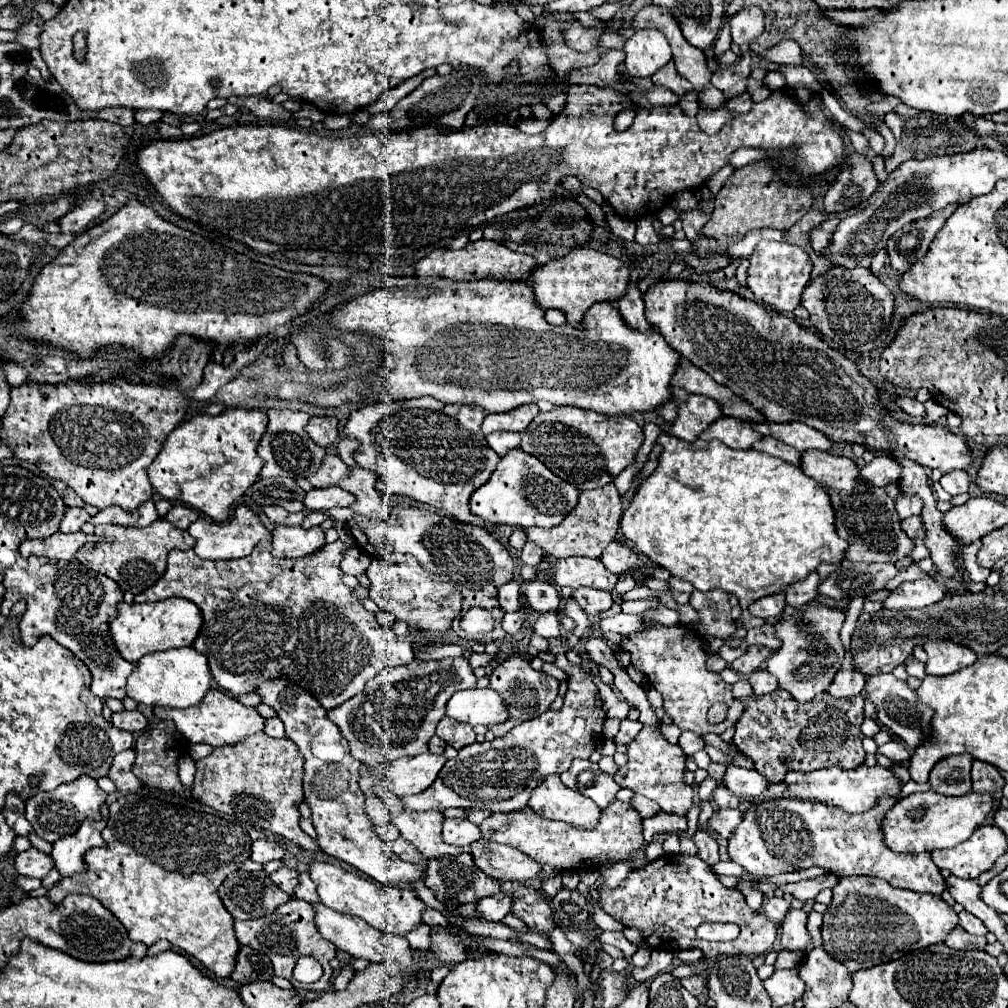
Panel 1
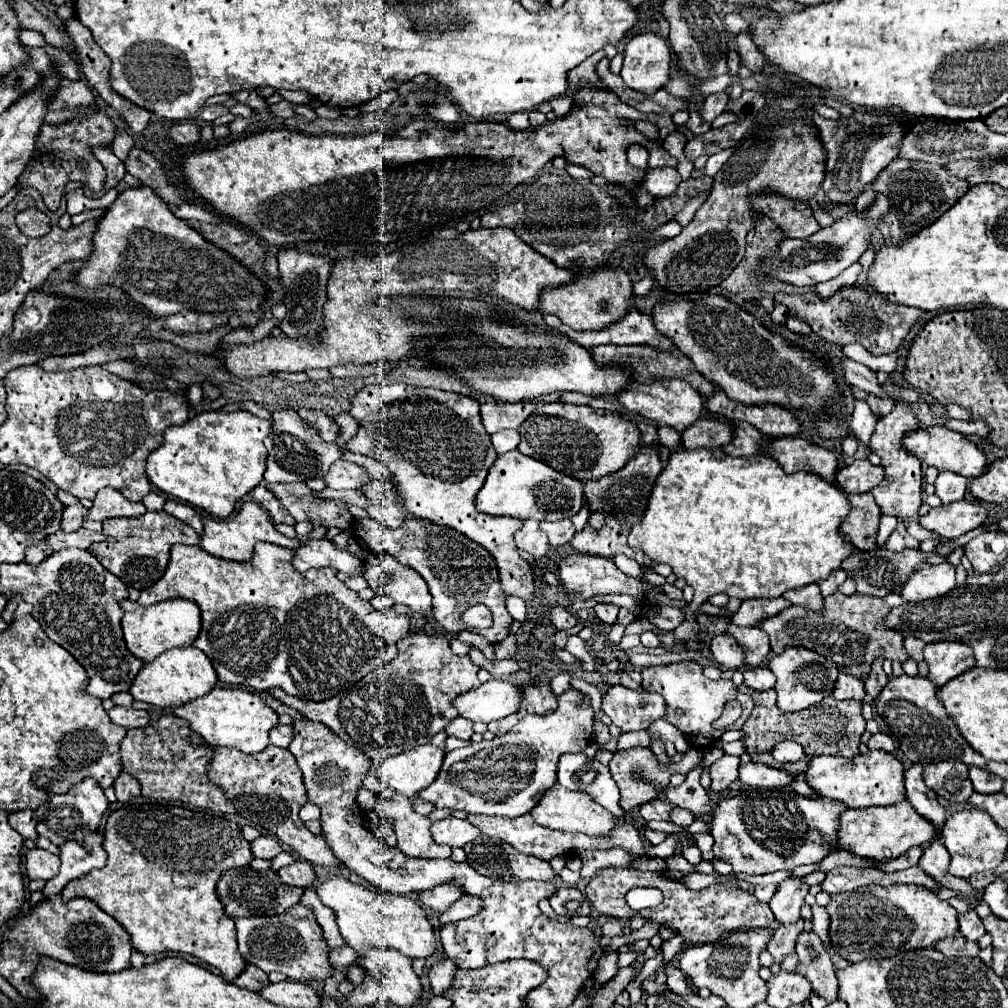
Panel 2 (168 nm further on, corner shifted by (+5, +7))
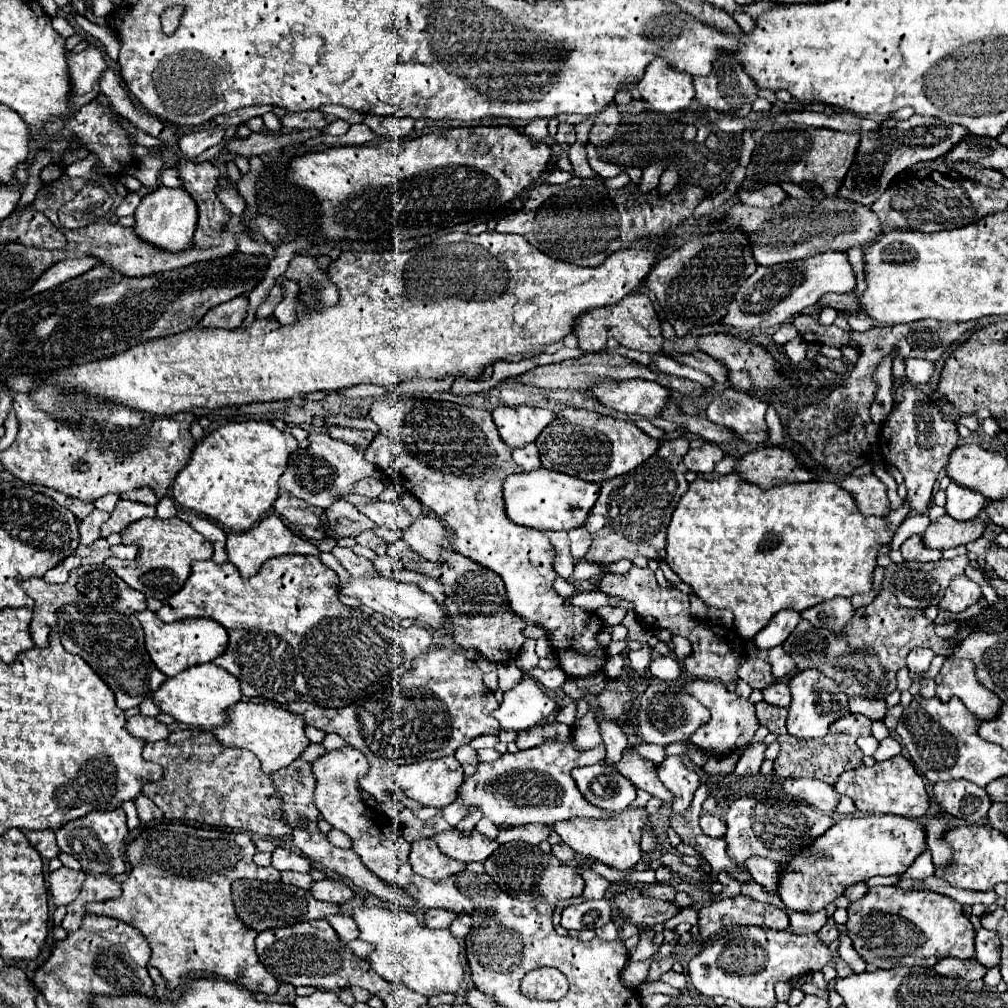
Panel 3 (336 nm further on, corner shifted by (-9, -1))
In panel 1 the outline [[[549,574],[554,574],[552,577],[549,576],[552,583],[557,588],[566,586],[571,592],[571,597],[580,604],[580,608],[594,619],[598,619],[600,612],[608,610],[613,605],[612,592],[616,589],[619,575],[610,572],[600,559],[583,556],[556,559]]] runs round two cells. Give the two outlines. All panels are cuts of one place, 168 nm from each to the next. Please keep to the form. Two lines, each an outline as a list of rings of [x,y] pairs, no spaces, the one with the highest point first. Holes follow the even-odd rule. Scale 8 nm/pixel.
[[[583,556],[556,559],[549,574],[554,574],[549,578],[557,588],[566,586],[570,592],[586,587],[612,593],[619,580],[619,575],[610,572],[600,559]]]
[[[586,587],[575,588],[571,592],[571,597],[580,604],[580,608],[588,616],[594,619],[598,619],[600,612],[608,610],[613,605],[612,593],[605,590]]]

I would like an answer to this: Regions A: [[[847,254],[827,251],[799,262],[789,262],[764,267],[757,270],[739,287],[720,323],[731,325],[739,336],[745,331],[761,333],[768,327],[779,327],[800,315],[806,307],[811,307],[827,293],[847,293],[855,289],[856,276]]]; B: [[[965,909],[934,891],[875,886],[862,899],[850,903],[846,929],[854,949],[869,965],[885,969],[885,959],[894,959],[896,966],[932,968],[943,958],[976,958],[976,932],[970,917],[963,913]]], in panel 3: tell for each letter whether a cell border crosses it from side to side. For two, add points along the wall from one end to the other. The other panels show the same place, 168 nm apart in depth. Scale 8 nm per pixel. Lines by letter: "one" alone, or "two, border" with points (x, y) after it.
A: one
B: one

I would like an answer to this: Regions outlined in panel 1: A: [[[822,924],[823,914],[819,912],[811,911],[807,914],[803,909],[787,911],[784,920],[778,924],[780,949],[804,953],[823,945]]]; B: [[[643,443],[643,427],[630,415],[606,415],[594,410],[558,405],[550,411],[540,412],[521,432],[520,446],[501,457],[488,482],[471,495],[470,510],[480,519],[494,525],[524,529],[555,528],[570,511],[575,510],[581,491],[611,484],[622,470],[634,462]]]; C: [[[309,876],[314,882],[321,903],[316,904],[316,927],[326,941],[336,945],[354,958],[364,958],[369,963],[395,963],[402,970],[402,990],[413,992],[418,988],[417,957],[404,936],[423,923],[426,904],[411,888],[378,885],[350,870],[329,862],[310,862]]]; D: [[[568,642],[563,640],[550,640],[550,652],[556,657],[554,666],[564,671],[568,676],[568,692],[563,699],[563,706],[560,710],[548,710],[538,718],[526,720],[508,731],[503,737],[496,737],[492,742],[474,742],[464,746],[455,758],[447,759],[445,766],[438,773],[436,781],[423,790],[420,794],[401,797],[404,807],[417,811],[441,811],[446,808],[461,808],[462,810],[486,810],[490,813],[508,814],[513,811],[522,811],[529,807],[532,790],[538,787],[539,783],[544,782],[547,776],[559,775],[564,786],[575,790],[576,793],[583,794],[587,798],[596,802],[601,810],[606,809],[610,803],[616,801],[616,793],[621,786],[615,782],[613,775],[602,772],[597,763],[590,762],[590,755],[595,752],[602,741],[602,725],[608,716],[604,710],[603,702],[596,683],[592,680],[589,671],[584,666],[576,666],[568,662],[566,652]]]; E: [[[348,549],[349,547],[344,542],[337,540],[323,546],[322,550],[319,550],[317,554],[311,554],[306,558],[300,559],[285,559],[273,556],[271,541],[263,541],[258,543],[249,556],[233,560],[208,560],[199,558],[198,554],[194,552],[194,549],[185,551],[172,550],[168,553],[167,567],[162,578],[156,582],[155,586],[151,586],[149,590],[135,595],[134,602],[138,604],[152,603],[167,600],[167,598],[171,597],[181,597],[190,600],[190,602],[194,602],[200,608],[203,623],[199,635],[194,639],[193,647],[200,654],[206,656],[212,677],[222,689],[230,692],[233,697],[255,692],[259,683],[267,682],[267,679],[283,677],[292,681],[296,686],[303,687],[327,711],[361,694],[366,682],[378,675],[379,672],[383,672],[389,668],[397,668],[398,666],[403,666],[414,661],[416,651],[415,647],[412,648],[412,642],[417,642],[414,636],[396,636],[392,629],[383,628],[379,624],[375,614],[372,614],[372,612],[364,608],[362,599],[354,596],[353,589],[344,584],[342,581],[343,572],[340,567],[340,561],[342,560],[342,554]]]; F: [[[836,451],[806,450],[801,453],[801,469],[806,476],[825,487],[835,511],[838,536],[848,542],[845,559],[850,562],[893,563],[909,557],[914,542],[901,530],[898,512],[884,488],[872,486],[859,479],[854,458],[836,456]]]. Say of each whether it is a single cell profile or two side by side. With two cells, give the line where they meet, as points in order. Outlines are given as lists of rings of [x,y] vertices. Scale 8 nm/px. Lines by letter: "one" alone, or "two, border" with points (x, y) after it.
A: two, border (808, 914), (806, 928), (809, 933), (811, 948)
B: two, border (518, 447), (534, 455), (562, 480), (570, 483), (580, 491)
C: two, border (320, 903), (340, 913), (359, 917), (375, 929), (403, 937)
D: two, border (588, 759), (576, 758), (559, 775)
E: one
F: one

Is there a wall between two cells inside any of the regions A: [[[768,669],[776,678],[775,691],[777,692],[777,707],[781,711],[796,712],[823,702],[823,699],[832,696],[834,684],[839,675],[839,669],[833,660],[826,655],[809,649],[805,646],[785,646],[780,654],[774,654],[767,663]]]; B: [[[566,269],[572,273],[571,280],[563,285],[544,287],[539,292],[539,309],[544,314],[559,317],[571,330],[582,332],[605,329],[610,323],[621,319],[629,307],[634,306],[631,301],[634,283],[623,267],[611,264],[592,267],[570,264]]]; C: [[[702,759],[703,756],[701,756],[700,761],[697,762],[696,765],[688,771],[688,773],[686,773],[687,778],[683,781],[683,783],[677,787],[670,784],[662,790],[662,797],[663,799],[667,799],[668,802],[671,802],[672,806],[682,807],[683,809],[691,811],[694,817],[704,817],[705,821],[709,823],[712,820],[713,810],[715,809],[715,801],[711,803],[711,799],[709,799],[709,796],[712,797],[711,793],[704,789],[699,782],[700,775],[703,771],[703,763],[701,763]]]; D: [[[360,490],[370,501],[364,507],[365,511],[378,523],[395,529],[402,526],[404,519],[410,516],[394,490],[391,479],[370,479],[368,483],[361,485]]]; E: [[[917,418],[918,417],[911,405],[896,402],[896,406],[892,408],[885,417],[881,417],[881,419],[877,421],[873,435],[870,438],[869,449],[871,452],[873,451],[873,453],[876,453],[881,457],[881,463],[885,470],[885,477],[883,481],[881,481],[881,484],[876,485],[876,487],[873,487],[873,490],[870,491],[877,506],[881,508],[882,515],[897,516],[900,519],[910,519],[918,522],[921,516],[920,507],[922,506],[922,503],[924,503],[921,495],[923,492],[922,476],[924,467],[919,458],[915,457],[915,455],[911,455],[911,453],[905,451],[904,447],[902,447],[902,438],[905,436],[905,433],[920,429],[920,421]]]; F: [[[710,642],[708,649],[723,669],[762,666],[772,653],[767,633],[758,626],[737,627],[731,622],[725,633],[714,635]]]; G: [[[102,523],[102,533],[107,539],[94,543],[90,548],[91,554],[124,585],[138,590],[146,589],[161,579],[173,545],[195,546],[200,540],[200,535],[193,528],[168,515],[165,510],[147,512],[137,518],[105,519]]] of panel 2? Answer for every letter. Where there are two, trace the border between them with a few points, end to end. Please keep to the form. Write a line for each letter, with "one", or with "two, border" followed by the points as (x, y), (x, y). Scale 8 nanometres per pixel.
A: one
B: one
C: one
D: one
E: one
F: two, border (725, 632), (730, 633), (740, 647), (744, 657), (742, 661), (743, 667)
G: one

